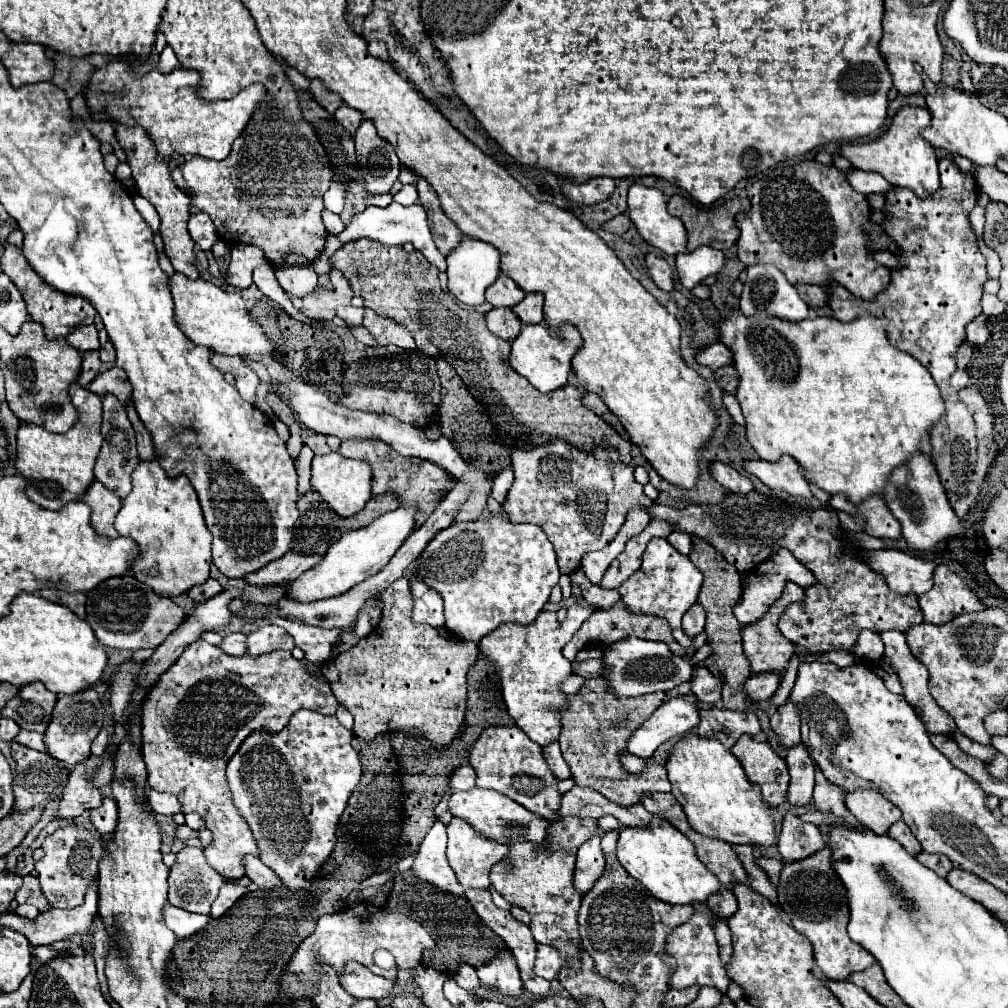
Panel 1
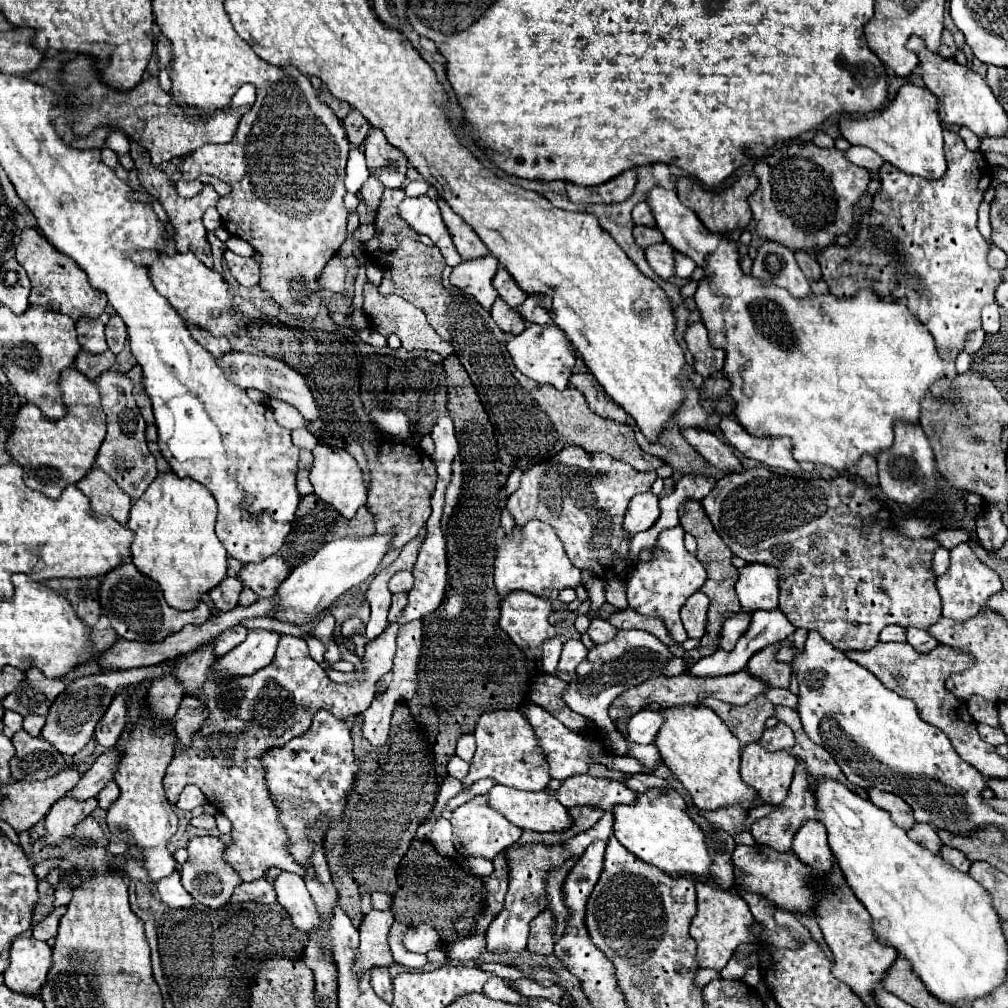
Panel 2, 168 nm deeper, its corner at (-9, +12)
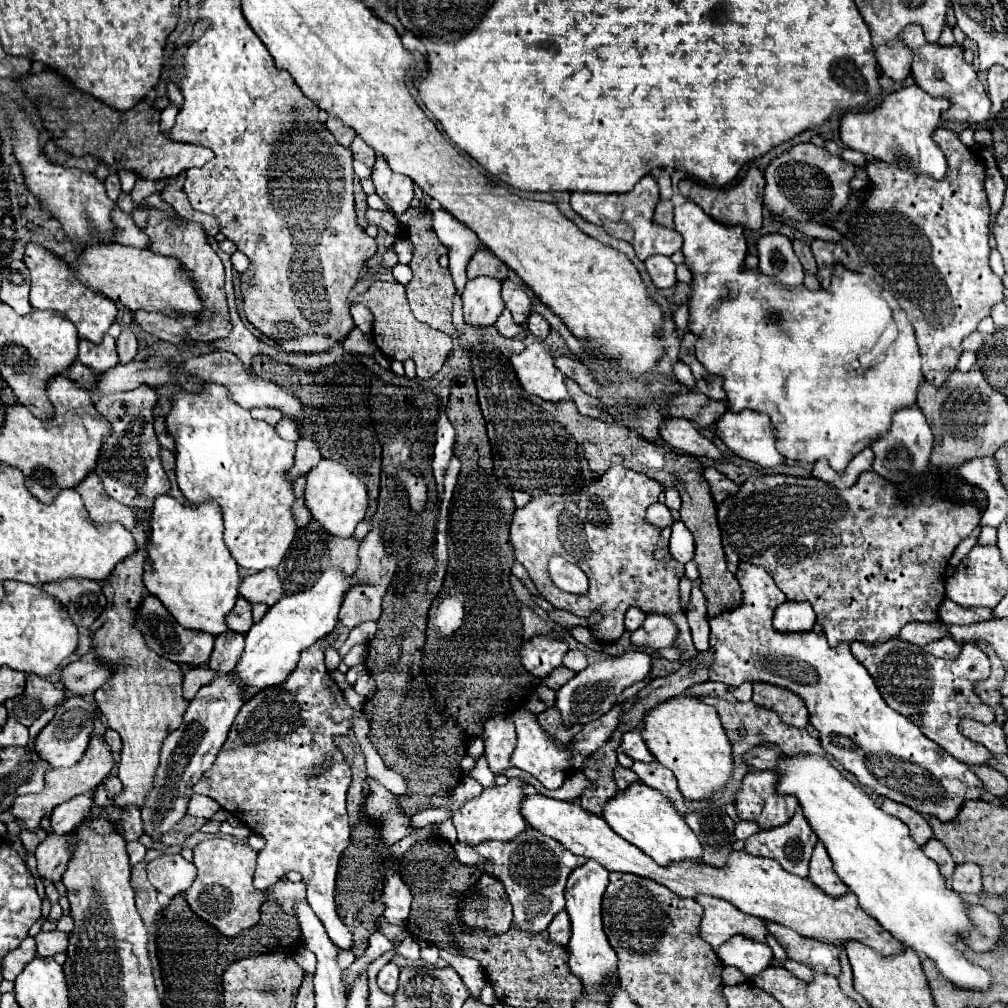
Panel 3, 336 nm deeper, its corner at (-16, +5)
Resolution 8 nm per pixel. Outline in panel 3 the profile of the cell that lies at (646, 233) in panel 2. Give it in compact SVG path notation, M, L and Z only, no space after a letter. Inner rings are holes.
M650 174L644 176L634 186L634 190L630 190L626 194L574 192L570 198L570 206L576 214L580 214L584 220L588 220L592 224L600 224L610 236L628 240L634 246L636 256L640 260L646 260L654 254L672 256L676 250L682 248L682 236L676 230L668 230L668 228L662 228L652 222L652 214L654 214L656 204L658 204L658 184Z

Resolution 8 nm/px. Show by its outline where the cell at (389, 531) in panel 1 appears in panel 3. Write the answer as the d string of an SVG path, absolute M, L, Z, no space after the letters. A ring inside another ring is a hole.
M332 566L322 572L320 580L312 588L282 596L274 606L268 608L266 616L258 624L252 624L246 634L244 654L234 668L242 684L246 686L244 700L268 686L284 682L296 668L300 652L312 646L316 640L328 636L336 628L344 592L348 592L354 584L360 584L358 576L348 576L340 570L340 566Z

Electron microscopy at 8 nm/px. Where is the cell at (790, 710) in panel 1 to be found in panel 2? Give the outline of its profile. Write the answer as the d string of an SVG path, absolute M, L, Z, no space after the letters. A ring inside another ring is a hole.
M777 723L773 729L767 729L759 739L759 745L763 745L767 751L789 749L793 743L795 743L793 731L785 723Z

